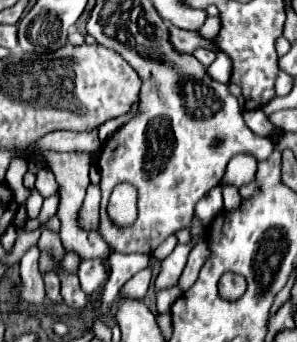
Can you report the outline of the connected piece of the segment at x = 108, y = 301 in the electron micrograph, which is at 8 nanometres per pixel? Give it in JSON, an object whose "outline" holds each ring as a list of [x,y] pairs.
{"outline":[[[113,252],[109,256],[109,264],[111,264],[111,276],[109,282],[103,290],[103,306],[101,312],[107,312],[111,308],[111,304],[117,300],[119,296],[119,288],[139,270],[149,266],[149,256],[143,254],[117,254]]]}

